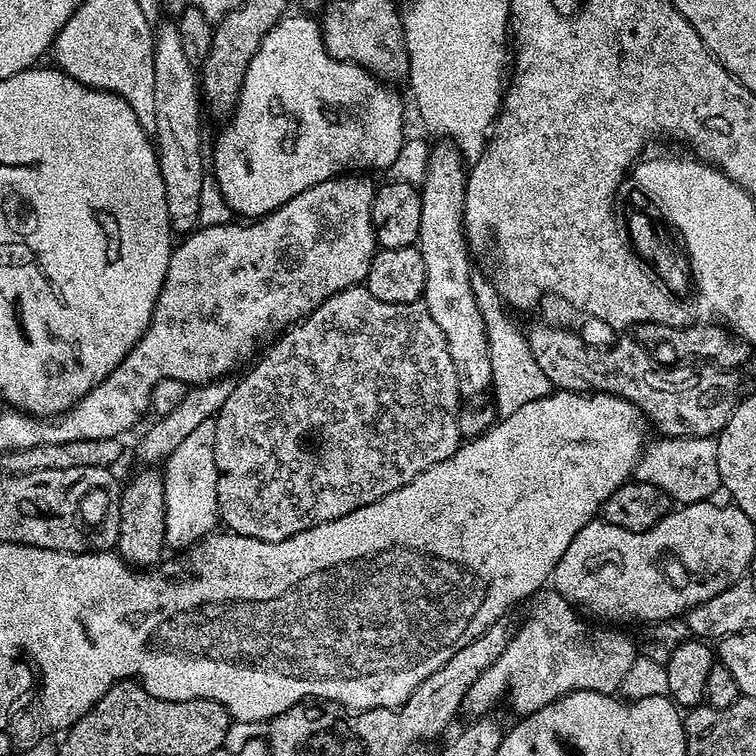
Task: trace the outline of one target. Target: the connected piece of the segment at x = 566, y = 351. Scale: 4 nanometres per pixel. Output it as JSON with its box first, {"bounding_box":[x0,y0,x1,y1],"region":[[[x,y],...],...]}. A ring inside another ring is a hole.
{"bounding_box":[527,324,742,437],"region":[[[536,324],[527,329],[527,340],[539,369],[549,379],[551,387],[561,392],[579,392],[591,394],[607,392],[610,396],[621,396],[633,408],[639,408],[641,413],[657,428],[661,437],[719,437],[726,422],[730,422],[732,412],[742,399],[740,392],[740,372],[736,370],[716,370],[708,380],[708,388],[699,388],[696,384],[678,384],[678,368],[657,364],[655,355],[648,352],[636,340],[631,340],[624,334],[621,340],[616,340],[612,348],[595,348],[587,344],[576,332],[567,332],[564,328],[555,328],[552,324]]]}

